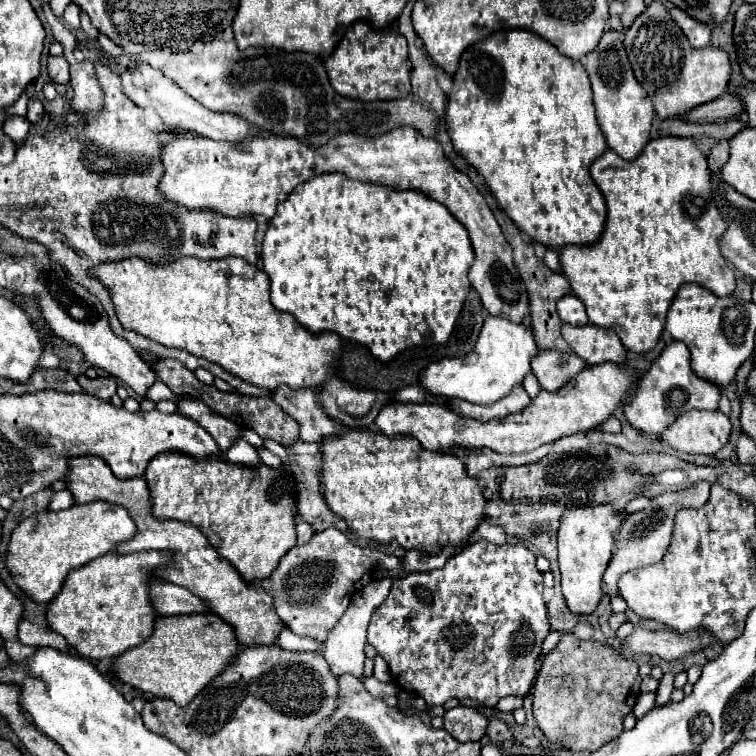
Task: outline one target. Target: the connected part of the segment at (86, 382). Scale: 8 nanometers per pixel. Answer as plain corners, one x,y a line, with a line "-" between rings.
77,376
77,382
79,386
91,394
91,396
97,396
101,400
109,400
115,390
117,390
117,382
111,378
111,376
97,376
97,378
87,378
87,376

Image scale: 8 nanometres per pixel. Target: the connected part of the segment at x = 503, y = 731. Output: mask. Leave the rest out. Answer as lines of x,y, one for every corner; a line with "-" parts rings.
489,720
489,728
487,728
487,732
485,732
485,736
493,742
493,744
501,744
503,740
511,740
513,736
511,736
511,730
503,724
503,722
499,722
499,720

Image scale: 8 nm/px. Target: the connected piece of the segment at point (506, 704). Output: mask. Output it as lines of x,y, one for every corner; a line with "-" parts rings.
509,696
509,698
503,698
499,704
497,704
497,710
501,712
515,712
523,708
523,698
517,698
517,696

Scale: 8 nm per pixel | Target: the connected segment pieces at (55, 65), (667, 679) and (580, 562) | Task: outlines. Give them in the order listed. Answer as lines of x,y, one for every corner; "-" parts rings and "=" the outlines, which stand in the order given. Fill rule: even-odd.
47,56
47,70
55,84
69,82
69,62
65,60
65,56
=
671,672
661,678
661,686
659,686
659,690
657,690
657,706
663,706
663,704
669,702
669,696
671,696
671,692
673,692
673,678
675,678
675,676
673,676
=
611,504
571,508
561,516
559,524
559,568
563,596
575,614
591,614
601,598
601,576
613,556
615,534
625,522
627,514
617,512

